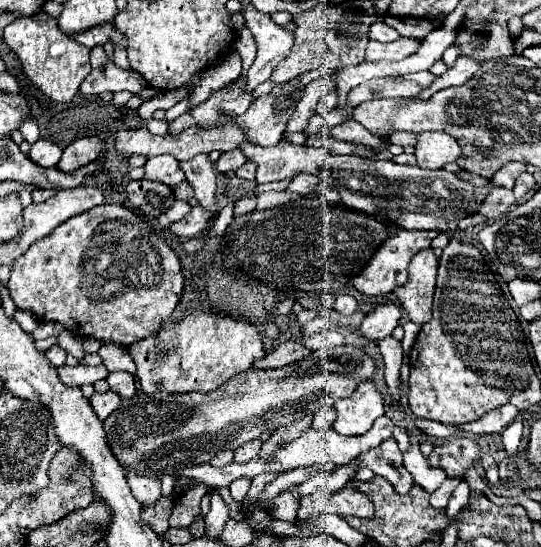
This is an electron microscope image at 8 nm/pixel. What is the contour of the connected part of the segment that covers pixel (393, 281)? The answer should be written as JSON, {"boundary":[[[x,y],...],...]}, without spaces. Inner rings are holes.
{"boundary":[[[399,229],[397,233],[393,233],[383,245],[381,249],[373,255],[373,259],[367,263],[367,267],[363,269],[361,275],[357,275],[353,279],[353,285],[359,293],[365,293],[365,295],[385,295],[385,293],[391,293],[395,287],[401,287],[405,285],[409,273],[407,273],[407,267],[409,267],[409,261],[411,257],[429,247],[431,239],[437,237],[435,231],[407,231],[407,229]]]}

